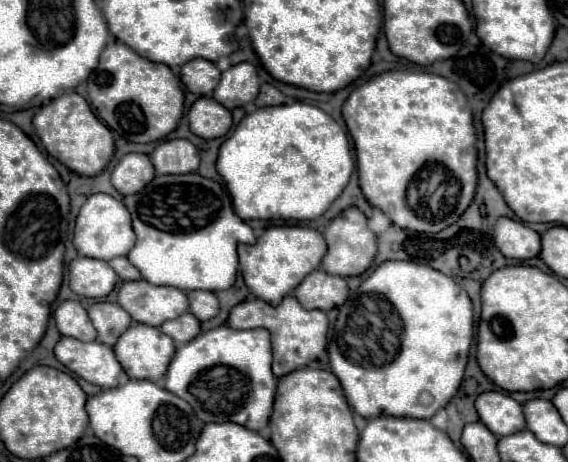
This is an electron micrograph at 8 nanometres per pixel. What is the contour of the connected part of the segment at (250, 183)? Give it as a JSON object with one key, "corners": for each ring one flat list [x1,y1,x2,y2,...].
{"corners":[[294,101,280,107,264,107,246,115,236,131,226,139,218,153,218,173,224,177,232,195,234,211,244,219,296,219,310,221,320,217,350,181,354,161,350,143,342,127,322,109]]}

